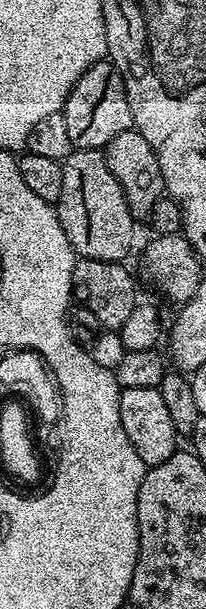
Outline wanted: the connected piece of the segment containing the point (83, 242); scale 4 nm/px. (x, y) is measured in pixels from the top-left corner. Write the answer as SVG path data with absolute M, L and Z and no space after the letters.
M76 148L62 161L62 173L64 186L56 211L75 253L84 260L125 261L134 244L136 221L128 210L120 182L108 170L105 155L97 148Z

